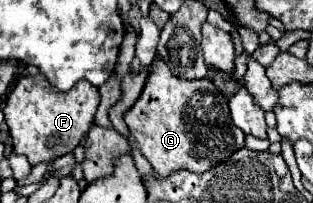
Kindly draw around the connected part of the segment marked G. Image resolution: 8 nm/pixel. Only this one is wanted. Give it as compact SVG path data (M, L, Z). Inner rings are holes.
M153 60L151 74L143 88L143 94L139 96L135 106L129 112L125 112L125 122L131 134L135 136L143 156L163 178L171 176L177 170L207 172L245 146L245 134L231 122L227 98L215 88L215 84L211 80L175 80L175 76L169 72L163 60Z

